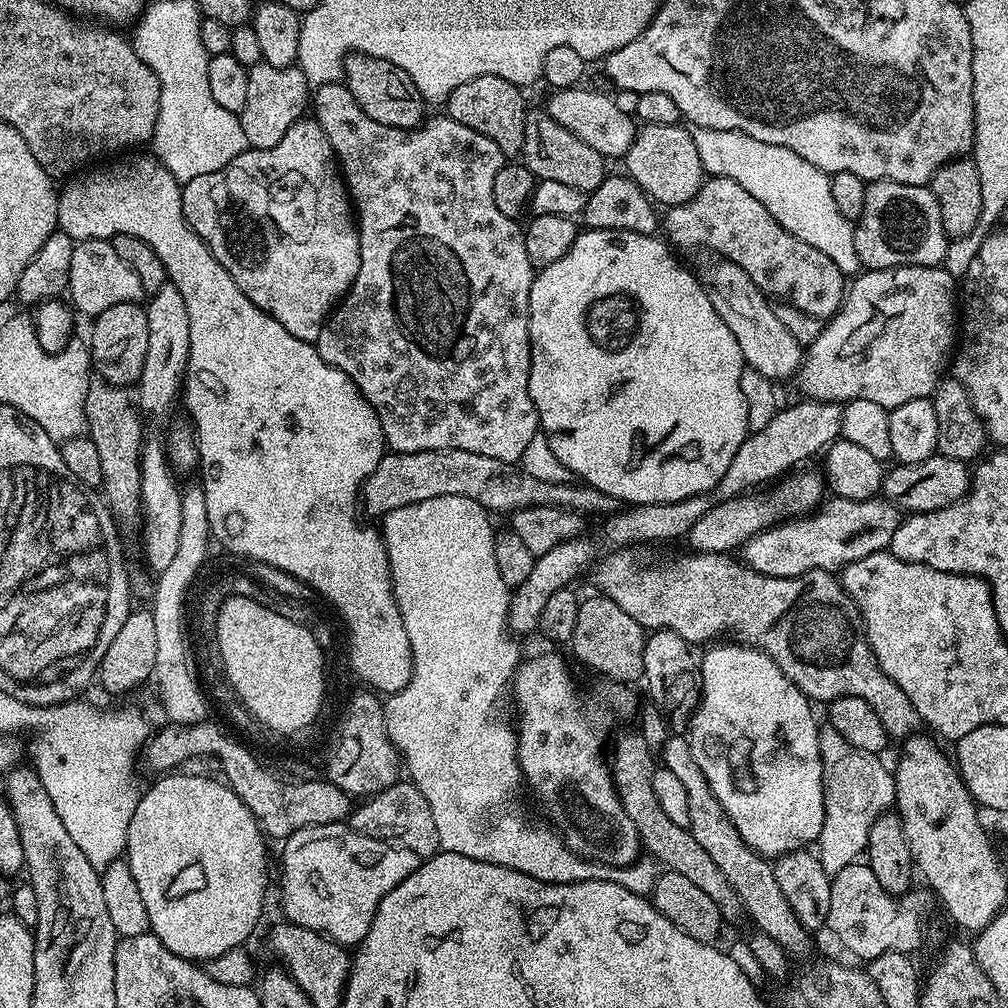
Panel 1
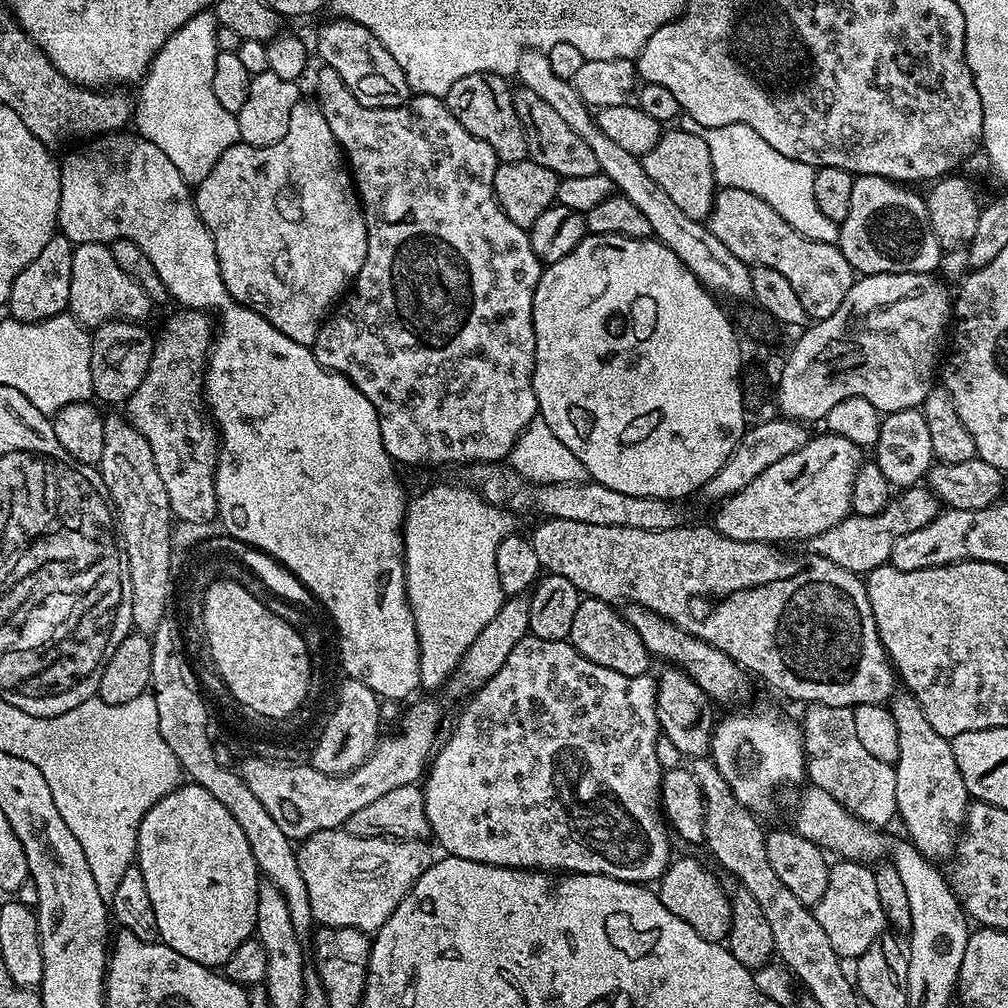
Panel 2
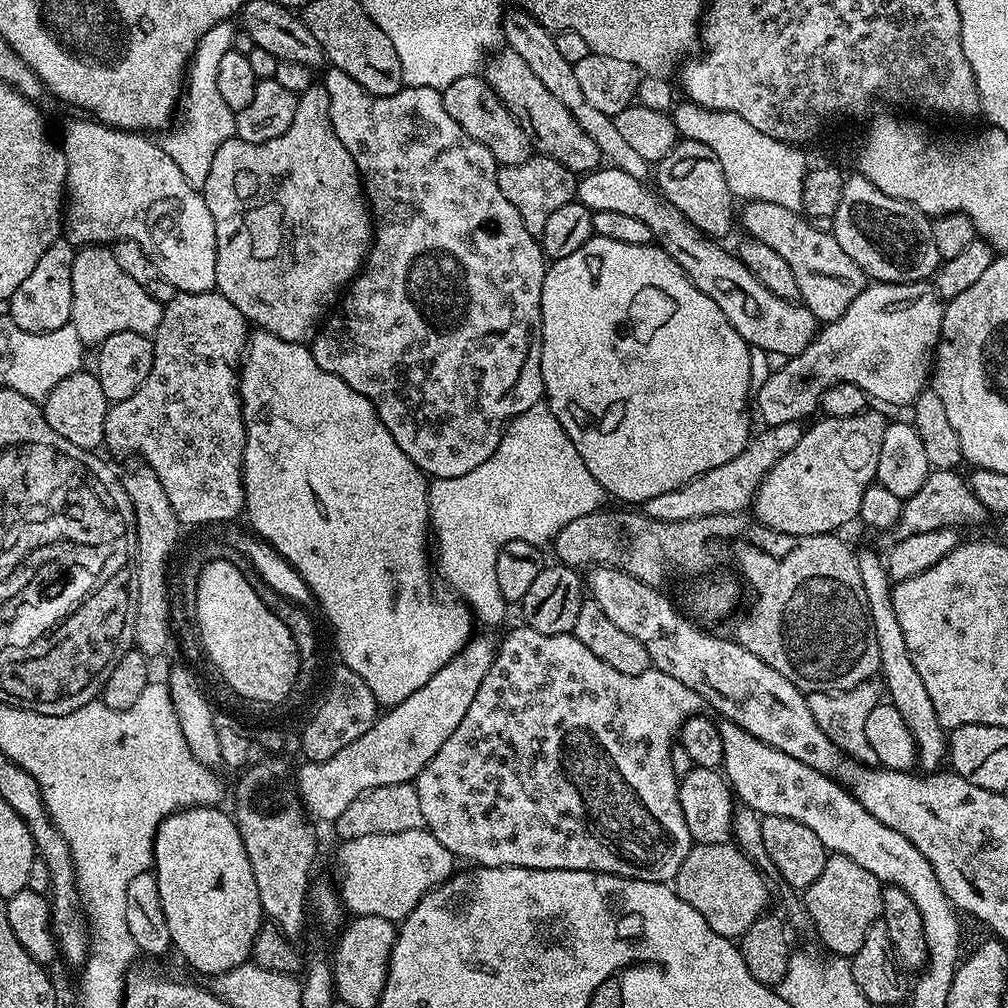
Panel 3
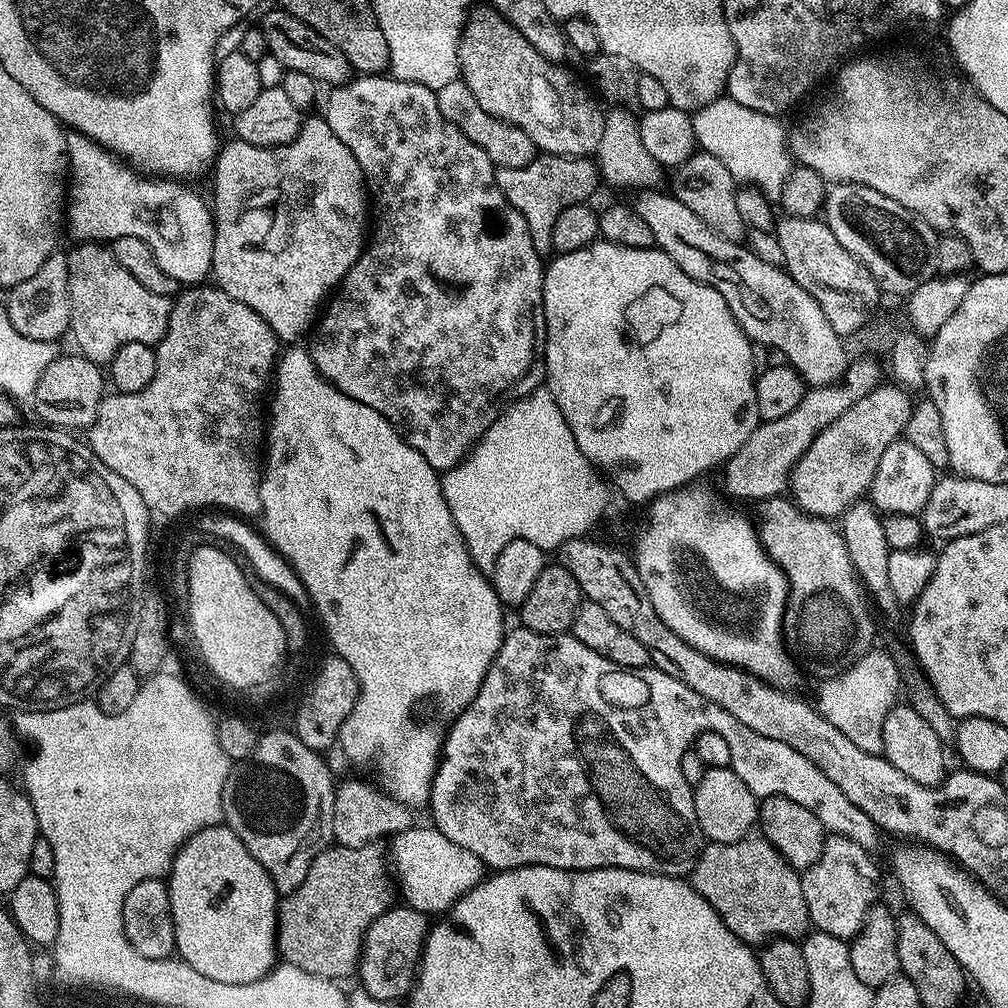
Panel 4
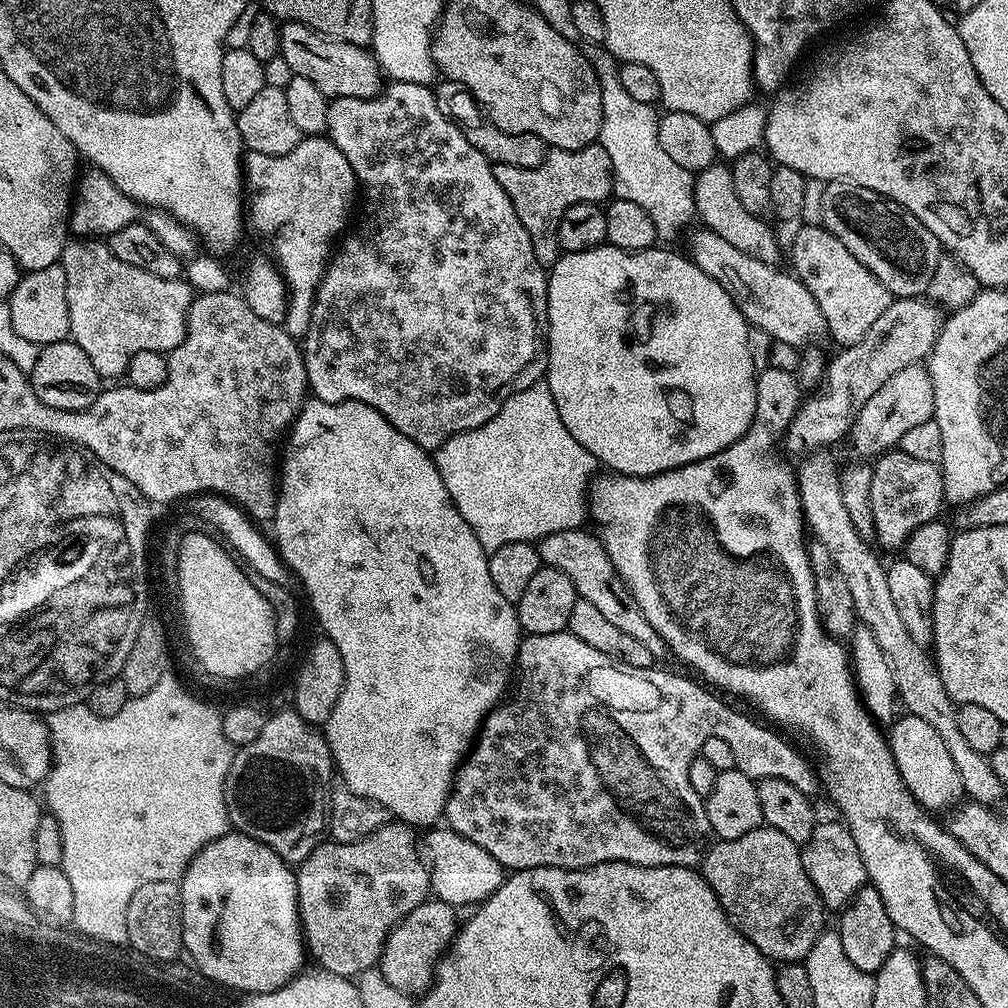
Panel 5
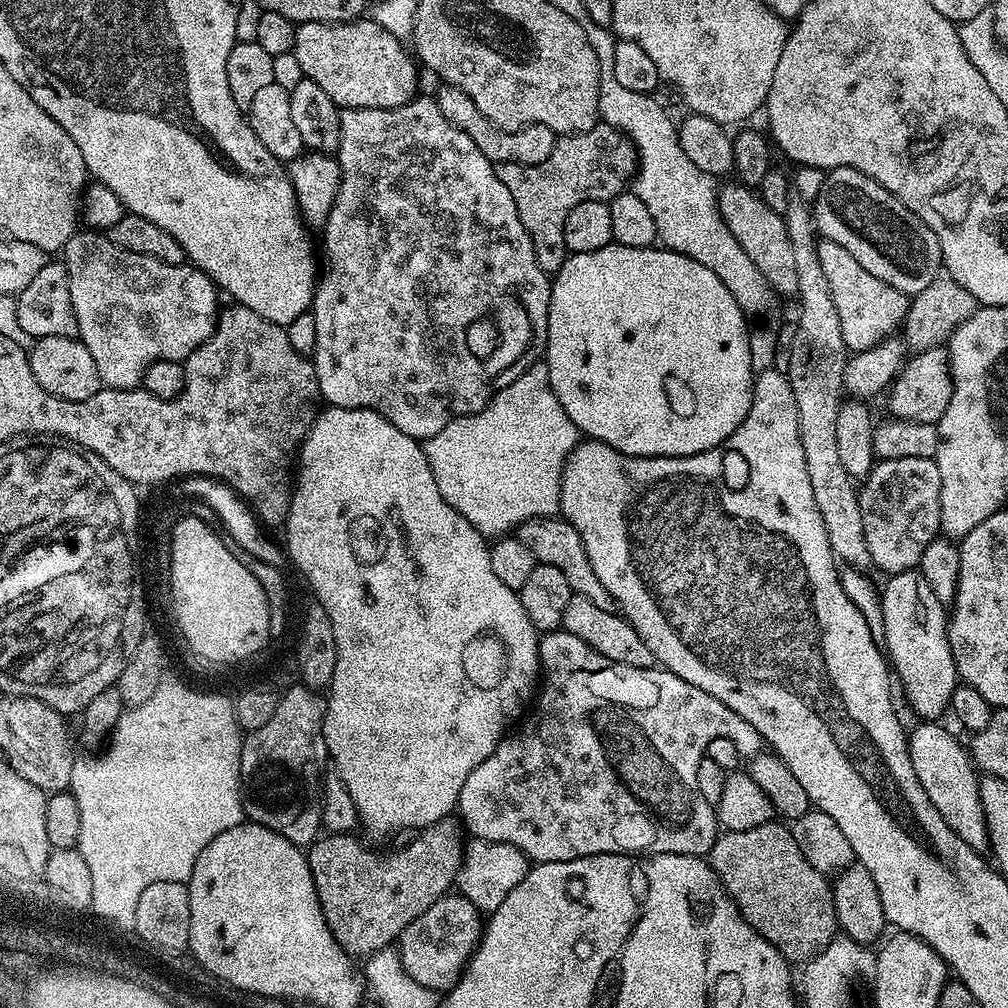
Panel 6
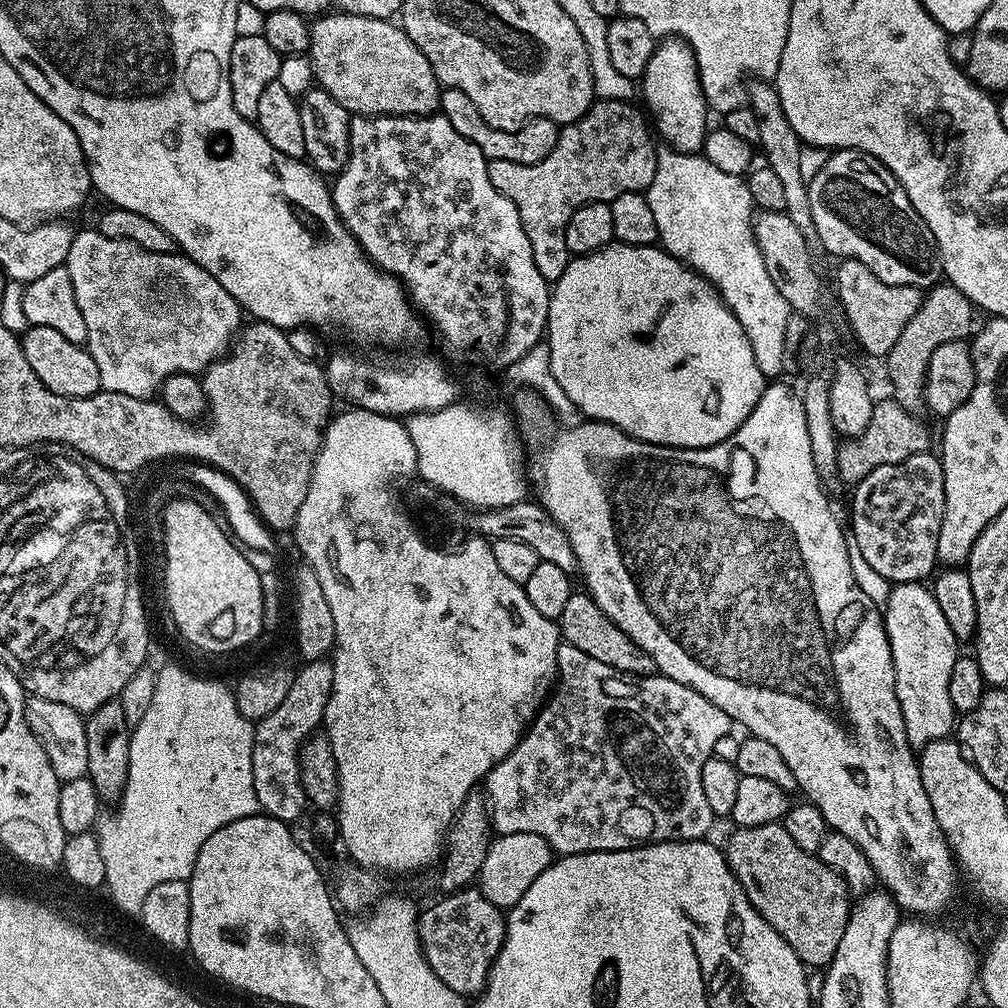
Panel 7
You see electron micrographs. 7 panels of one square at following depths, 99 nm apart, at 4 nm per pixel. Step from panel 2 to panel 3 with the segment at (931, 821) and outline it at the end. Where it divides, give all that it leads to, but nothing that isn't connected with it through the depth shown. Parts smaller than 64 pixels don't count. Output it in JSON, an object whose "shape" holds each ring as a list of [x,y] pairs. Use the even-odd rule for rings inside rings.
{"shape":[[[861,551],[856,561],[858,574],[862,577],[862,590],[866,590],[866,602],[870,606],[874,638],[878,638],[879,675],[884,676],[883,691],[910,728],[910,734],[916,743],[917,765],[925,773],[935,773],[941,767],[939,764],[946,760],[946,729],[938,722],[938,714],[934,714],[934,702],[930,702],[930,694],[926,694],[926,686],[923,685],[914,662],[910,662],[910,650],[906,650],[906,638],[902,635],[902,628],[898,626],[892,605],[894,581],[888,576],[887,563],[882,562],[881,557],[879,560],[874,553]]]}

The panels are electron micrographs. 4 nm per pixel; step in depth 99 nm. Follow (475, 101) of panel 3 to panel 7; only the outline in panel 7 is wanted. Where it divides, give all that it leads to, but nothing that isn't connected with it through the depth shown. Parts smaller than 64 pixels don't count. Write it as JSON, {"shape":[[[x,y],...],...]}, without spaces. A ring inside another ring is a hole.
{"shape":[[[444,88],[441,91],[439,111],[448,119],[450,126],[454,126],[458,134],[462,134],[462,138],[474,142],[474,146],[482,150],[487,160],[537,164],[542,162],[542,158],[546,158],[546,154],[550,154],[550,150],[554,150],[554,142],[558,142],[560,133],[560,128],[556,123],[547,120],[545,116],[526,121],[517,132],[498,130],[485,122],[482,114],[478,114],[474,102],[470,102],[470,98],[466,98],[466,94],[462,94],[462,90],[457,88]]]}

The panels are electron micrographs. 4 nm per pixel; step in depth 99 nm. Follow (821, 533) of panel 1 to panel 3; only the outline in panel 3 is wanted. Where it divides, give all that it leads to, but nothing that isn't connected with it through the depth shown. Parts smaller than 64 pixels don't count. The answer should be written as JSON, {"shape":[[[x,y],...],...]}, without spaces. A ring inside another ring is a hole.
{"shape":[[[929,471],[926,482],[922,482],[918,494],[907,497],[901,503],[898,522],[890,530],[893,541],[905,540],[914,534],[930,534],[930,530],[943,528],[963,529],[963,524],[980,524],[986,519],[982,502],[974,498],[967,479],[959,471],[938,472]]]}

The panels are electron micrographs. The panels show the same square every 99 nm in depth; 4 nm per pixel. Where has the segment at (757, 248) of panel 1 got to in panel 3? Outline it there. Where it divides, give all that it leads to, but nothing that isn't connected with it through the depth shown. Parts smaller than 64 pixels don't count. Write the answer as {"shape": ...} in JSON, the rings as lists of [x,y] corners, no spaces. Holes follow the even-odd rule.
{"shape":[[[750,200],[743,205],[744,213],[739,213],[738,220],[744,223],[749,237],[782,254],[786,266],[790,266],[794,279],[798,282],[800,300],[816,316],[817,321],[831,322],[842,318],[846,310],[850,310],[850,302],[862,294],[866,286],[864,271],[838,246],[831,231],[817,226],[811,219],[800,212],[786,210],[786,206],[778,206],[774,202]]]}

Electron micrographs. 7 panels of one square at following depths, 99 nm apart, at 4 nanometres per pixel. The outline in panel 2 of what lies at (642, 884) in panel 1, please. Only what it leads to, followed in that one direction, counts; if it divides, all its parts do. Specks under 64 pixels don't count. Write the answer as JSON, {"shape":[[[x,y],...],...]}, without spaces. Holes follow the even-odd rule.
{"shape":[[[436,484],[413,499],[404,518],[404,585],[412,607],[420,643],[420,683],[426,689],[447,685],[460,660],[482,628],[498,614],[506,599],[498,582],[494,554],[502,538],[513,535],[513,513],[495,508],[475,488],[460,484]]]}

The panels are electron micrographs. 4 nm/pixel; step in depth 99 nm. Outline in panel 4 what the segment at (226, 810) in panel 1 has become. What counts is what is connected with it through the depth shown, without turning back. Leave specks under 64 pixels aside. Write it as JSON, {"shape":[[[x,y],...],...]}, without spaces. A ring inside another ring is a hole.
{"shape":[[[217,826],[214,828],[203,828],[198,834],[194,834],[178,850],[178,854],[172,863],[172,871],[166,877],[168,893],[170,894],[170,906],[172,907],[172,917],[174,918],[174,938],[176,939],[176,952],[179,959],[184,960],[198,974],[206,974],[206,978],[214,978],[214,982],[234,982],[235,984],[245,984],[254,982],[258,978],[271,972],[278,960],[276,951],[276,921],[278,919],[278,893],[276,884],[270,878],[268,871],[261,866],[256,859],[246,850],[246,846],[235,836],[227,826]]]}

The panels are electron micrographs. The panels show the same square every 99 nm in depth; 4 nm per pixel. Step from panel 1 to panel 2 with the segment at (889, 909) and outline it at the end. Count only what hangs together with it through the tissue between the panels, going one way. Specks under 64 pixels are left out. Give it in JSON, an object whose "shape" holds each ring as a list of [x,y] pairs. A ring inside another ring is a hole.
{"shape":[[[841,859],[836,863],[829,867],[826,892],[814,906],[814,911],[818,926],[822,926],[830,946],[834,946],[842,958],[855,958],[862,955],[877,938],[885,935],[886,921],[882,902],[878,902],[875,871],[864,862]]]}

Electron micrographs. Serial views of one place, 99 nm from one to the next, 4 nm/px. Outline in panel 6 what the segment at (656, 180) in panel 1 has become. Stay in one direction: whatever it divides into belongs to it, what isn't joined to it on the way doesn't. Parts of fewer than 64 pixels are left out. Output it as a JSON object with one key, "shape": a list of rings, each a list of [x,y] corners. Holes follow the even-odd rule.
{"shape":[[[733,182],[719,189],[716,197],[722,218],[734,234],[738,246],[746,250],[746,258],[758,266],[758,270],[766,278],[768,287],[781,297],[796,296],[798,286],[798,269],[794,263],[794,250],[790,247],[790,234],[786,234],[783,215],[770,206],[749,185]]]}

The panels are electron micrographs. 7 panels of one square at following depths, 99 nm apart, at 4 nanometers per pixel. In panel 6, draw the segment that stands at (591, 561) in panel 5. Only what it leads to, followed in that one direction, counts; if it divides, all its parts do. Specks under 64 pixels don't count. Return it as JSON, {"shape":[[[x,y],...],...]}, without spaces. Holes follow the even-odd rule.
{"shape":[[[559,515],[539,516],[518,525],[514,530],[514,535],[522,542],[522,546],[530,549],[530,554],[534,554],[537,562],[558,566],[558,570],[562,570],[566,582],[570,582],[575,595],[590,598],[590,602],[594,602],[594,606],[599,606],[601,610],[617,611],[614,598],[606,590],[606,586],[602,586],[602,582],[598,582],[598,574],[594,574],[594,566],[590,566],[586,546],[582,542],[578,530],[574,530],[574,526],[569,520],[565,520]]]}

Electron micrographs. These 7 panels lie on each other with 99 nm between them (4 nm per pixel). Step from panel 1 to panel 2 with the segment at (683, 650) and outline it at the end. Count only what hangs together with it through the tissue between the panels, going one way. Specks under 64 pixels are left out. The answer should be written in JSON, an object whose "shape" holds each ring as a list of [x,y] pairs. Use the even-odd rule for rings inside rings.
{"shape":[[[664,666],[656,681],[656,709],[660,719],[660,731],[663,736],[674,742],[675,748],[680,751],[681,757],[695,758],[708,756],[712,746],[712,733],[714,731],[714,719],[712,720],[712,708],[714,702],[694,682],[694,678],[686,675],[681,668]]]}

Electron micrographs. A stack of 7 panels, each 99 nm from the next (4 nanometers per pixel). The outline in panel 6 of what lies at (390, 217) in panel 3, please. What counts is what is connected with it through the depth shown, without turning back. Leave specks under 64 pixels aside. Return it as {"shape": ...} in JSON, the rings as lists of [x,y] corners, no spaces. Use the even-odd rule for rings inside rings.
{"shape":[[[417,95],[416,99],[397,108],[345,108],[340,114],[340,125],[340,185],[328,221],[322,229],[328,269],[319,273],[316,290],[312,294],[310,315],[314,318],[314,350],[310,359],[321,397],[328,400],[331,407],[369,408],[398,426],[402,434],[423,442],[438,434],[438,430],[454,418],[478,414],[492,402],[497,392],[510,386],[510,382],[545,355],[552,280],[549,273],[538,266],[530,234],[526,226],[522,226],[522,218],[518,218],[518,206],[514,206],[510,190],[502,186],[492,161],[478,150],[478,146],[474,146],[470,137],[458,130],[458,126],[446,122],[431,95]]]}

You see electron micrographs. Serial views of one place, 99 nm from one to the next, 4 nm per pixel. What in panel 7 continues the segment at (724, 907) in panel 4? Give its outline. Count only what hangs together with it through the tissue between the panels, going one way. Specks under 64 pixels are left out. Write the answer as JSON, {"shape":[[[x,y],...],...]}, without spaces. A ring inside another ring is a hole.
{"shape":[[[783,823],[736,828],[733,833],[726,847],[726,859],[754,910],[790,942],[790,950],[798,954],[805,966],[827,969],[848,925],[850,893],[844,879],[826,866],[819,855],[802,850],[786,834]]]}

